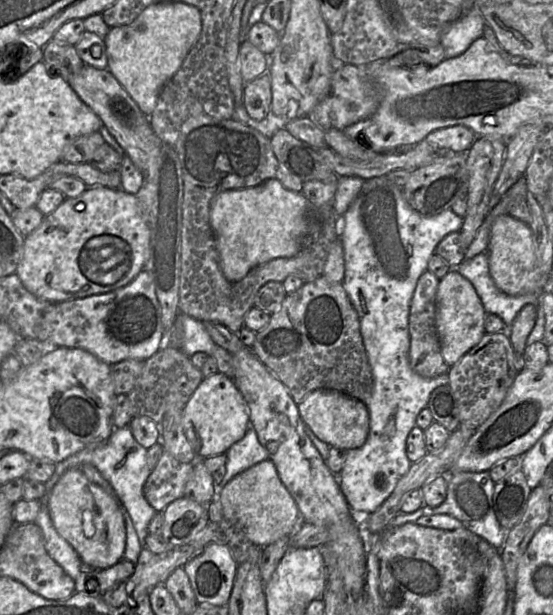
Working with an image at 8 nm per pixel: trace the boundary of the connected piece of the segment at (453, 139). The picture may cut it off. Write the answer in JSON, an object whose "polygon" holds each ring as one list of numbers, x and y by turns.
{"polygon":[[454,125,431,132,426,136,425,141,442,150,467,154,477,138,468,127]]}

